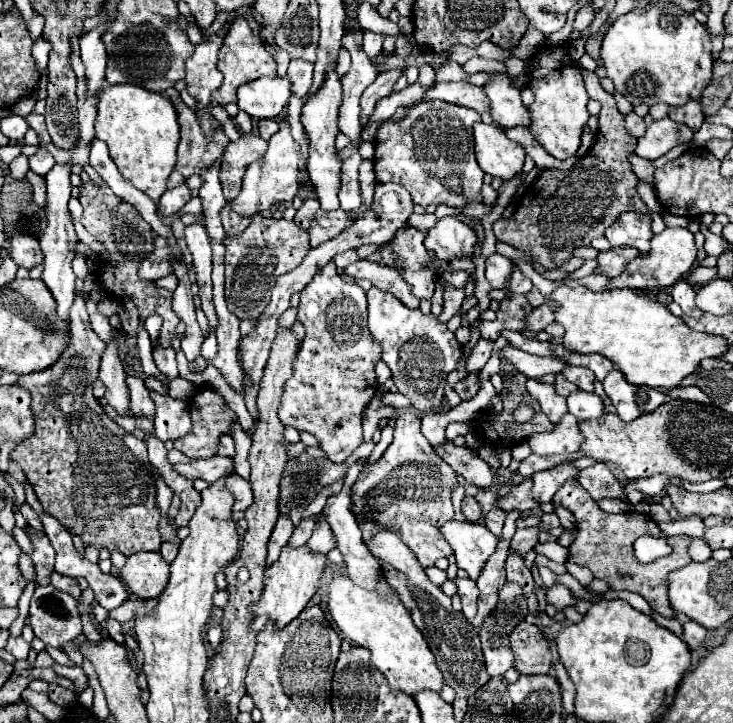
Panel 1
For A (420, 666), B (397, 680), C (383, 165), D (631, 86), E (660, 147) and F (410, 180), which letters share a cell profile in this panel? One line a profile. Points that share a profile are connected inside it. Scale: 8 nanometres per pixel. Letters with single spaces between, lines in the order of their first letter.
A B
C F
D
E

